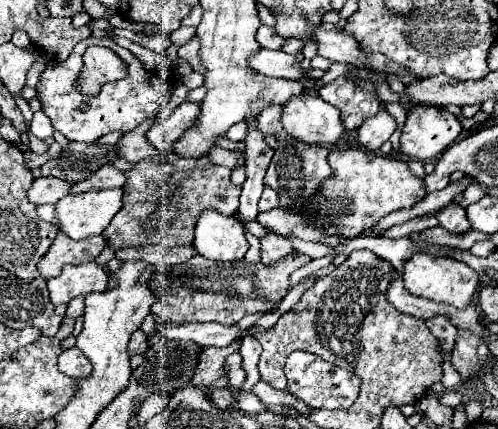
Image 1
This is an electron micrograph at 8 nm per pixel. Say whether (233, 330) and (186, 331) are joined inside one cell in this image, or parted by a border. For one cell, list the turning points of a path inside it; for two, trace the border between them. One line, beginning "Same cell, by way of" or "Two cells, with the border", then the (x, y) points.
Same cell, by way of (202, 332)

